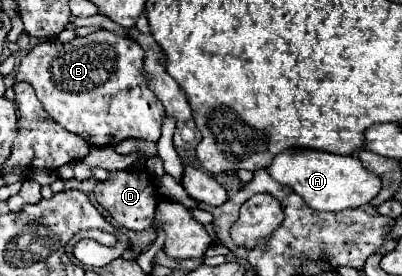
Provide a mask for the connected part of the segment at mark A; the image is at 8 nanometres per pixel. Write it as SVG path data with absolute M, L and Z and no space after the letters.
M293 150L279 154L267 170L277 182L293 188L313 210L341 212L345 208L357 208L369 204L381 190L381 178L371 174L357 156L337 156L319 150Z

